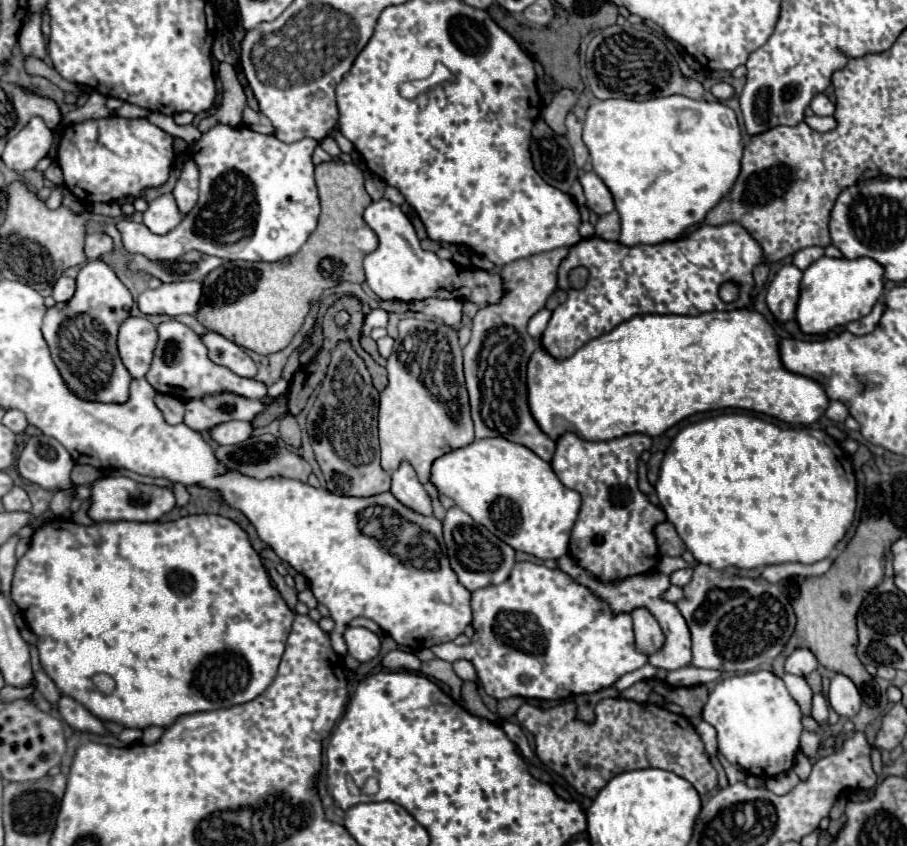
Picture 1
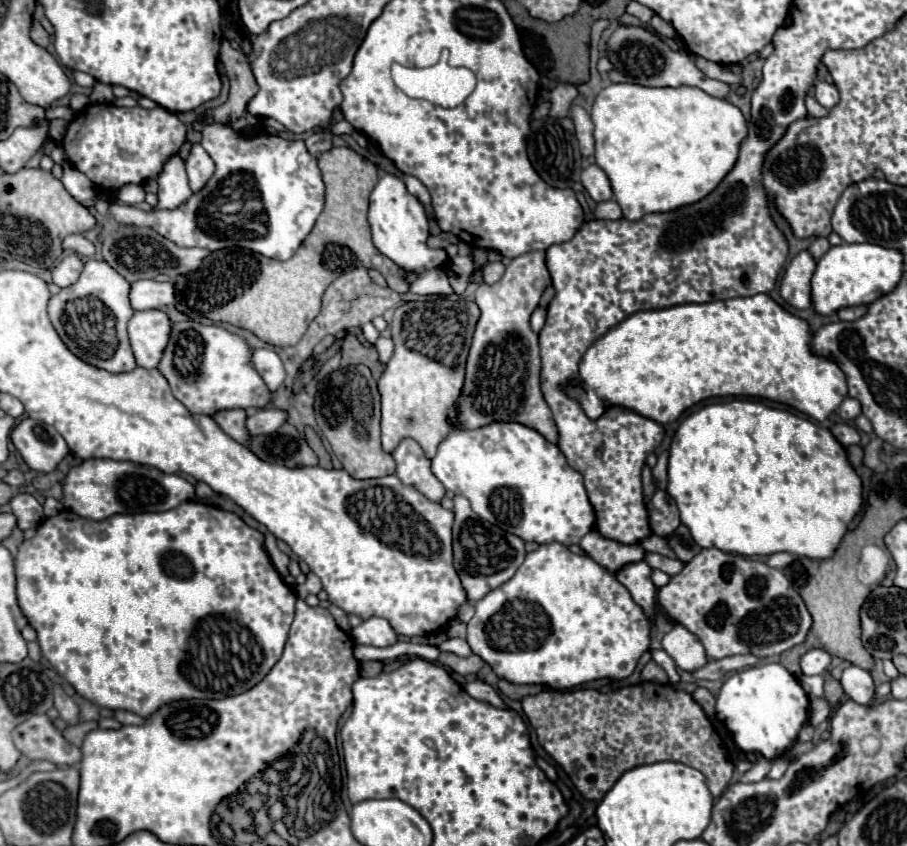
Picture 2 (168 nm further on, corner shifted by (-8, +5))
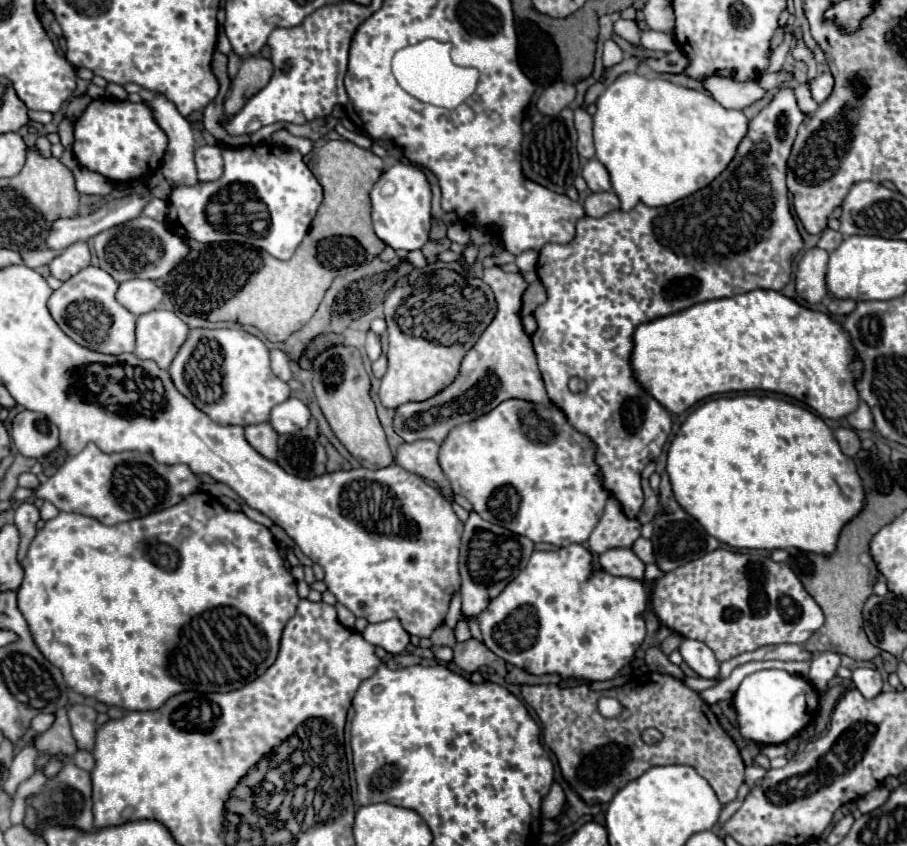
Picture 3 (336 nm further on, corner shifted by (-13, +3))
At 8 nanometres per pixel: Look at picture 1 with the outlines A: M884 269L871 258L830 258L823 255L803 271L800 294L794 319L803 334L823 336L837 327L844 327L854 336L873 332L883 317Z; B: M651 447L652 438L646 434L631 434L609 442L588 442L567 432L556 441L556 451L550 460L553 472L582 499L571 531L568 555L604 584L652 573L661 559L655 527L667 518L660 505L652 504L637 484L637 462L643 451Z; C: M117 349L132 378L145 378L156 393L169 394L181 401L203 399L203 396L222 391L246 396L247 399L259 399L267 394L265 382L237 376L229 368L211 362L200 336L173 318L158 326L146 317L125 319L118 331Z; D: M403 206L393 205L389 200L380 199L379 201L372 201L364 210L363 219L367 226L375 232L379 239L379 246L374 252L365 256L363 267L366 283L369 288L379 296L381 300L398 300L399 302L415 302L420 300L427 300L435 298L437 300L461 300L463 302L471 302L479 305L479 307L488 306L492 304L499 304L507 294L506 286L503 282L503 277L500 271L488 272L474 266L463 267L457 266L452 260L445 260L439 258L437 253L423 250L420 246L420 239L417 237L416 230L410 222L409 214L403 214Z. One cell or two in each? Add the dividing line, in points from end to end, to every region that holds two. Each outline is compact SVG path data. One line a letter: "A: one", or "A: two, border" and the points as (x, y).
A: two, border (882, 298), (874, 304), (868, 313), (859, 319), (850, 321), (844, 327)
B: one
C: two, border (156, 326), (157, 340), (152, 360), (144, 377)
D: one

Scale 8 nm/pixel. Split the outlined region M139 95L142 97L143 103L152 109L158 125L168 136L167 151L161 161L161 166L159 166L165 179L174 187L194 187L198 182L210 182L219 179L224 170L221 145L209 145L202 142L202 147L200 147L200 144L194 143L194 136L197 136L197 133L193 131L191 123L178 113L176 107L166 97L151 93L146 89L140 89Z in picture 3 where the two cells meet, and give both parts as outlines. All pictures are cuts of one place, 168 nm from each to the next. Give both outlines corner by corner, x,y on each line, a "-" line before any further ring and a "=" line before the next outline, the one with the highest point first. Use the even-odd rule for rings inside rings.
140,89
139,95
142,97
143,103
146,103
152,109
158,125
166,133
166,136
168,136
169,143
167,151
161,161
159,170
164,174
165,179
174,187
194,187
194,185
198,184
195,164
197,142
194,143
194,136
197,136
197,133
193,131
191,123
189,123
187,118
182,117
173,103
170,103
166,97
151,93
146,89
=
204,142
196,145
195,164
198,182
210,182
219,179
223,170
223,159
221,157
221,145
206,144

